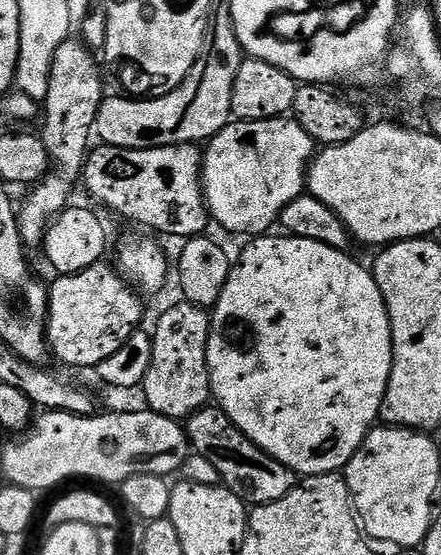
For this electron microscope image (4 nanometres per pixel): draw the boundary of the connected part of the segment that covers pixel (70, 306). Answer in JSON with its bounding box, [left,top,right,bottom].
[46,263,143,370]

